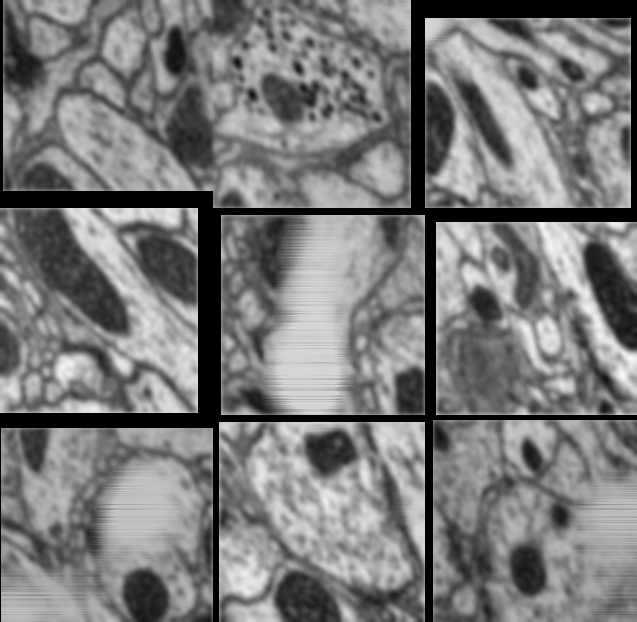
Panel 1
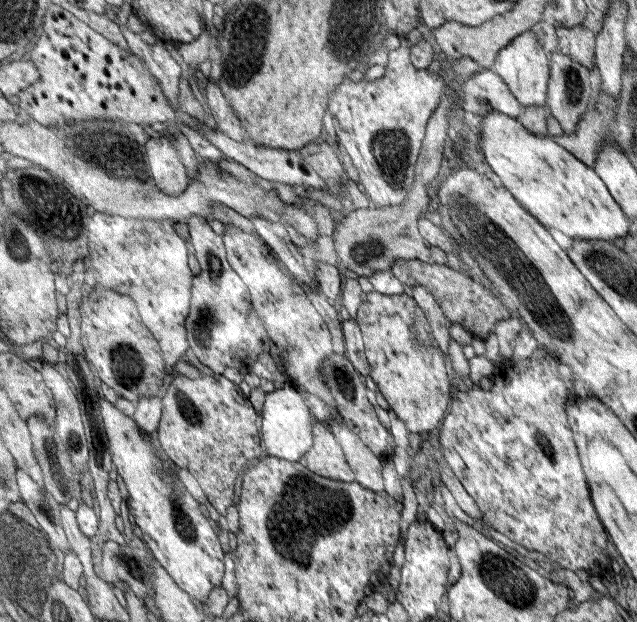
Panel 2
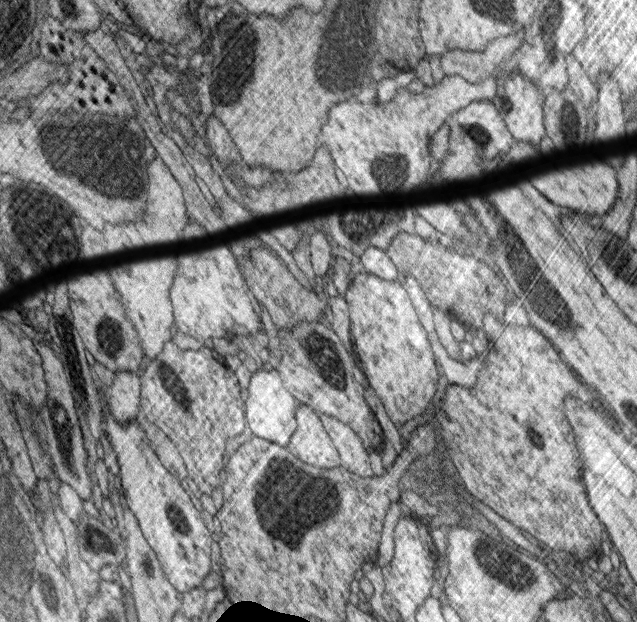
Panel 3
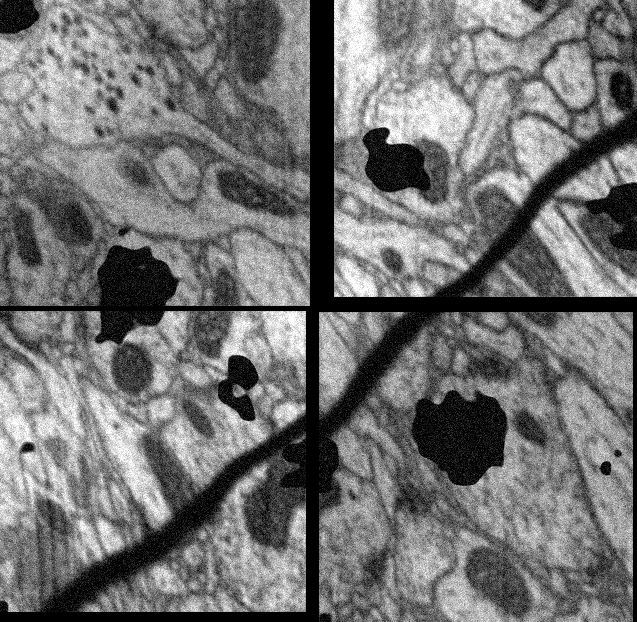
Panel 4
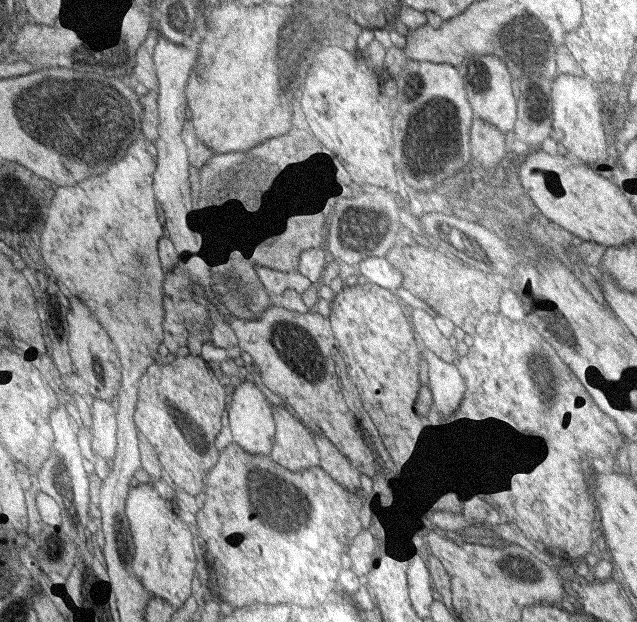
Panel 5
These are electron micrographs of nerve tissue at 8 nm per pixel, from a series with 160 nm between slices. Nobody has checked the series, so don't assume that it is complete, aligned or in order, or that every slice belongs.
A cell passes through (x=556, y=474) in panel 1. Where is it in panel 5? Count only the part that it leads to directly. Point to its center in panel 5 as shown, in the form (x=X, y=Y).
(x=296, y=447)

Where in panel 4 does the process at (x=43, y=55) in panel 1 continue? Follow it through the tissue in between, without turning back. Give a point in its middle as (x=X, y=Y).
(x=495, y=53)

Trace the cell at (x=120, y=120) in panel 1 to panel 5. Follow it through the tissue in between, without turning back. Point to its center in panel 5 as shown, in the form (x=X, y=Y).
(x=593, y=209)

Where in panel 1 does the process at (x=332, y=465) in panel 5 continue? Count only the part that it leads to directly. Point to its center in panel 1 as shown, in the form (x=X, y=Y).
(x=521, y=164)

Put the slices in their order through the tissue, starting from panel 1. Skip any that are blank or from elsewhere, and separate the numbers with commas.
1, 4, 2, 3, 5

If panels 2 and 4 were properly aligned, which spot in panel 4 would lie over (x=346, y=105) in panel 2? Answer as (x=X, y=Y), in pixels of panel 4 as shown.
(x=372, y=103)

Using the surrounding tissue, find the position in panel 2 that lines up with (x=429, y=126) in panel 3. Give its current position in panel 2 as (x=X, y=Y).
(x=420, y=91)

